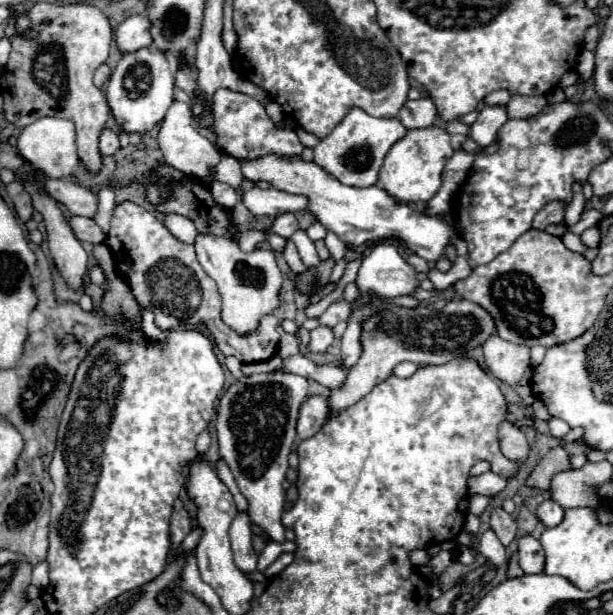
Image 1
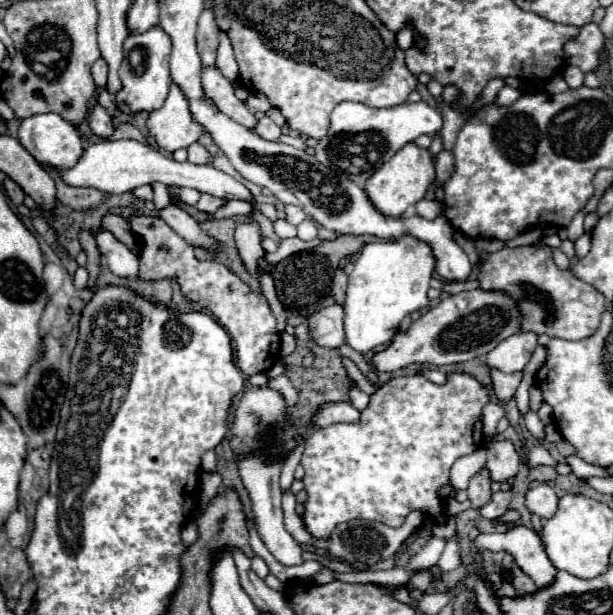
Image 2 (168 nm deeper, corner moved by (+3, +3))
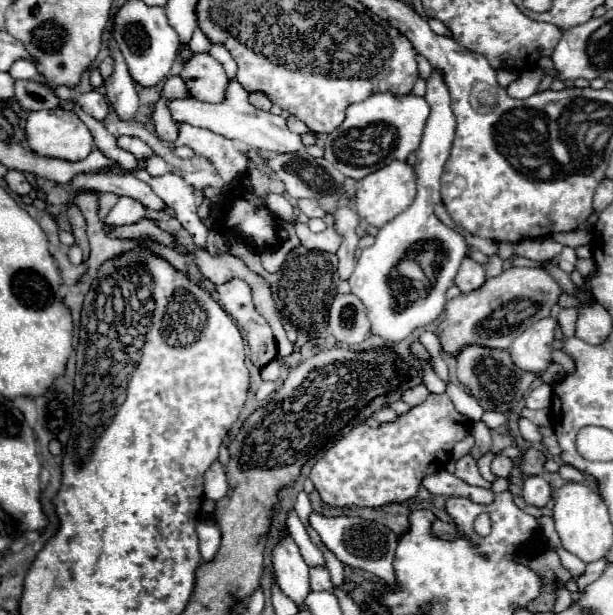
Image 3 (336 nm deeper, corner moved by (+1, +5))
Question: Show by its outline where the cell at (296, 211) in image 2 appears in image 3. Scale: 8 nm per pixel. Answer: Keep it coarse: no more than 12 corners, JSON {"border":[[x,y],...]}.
{"border":[[298,200],[308,218],[324,218],[326,212],[314,200]]}

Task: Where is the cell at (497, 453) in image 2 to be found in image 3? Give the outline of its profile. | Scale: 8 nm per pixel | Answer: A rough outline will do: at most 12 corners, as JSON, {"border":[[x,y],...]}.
{"border":[[496,454],[492,472],[508,478],[512,470],[512,458]]}

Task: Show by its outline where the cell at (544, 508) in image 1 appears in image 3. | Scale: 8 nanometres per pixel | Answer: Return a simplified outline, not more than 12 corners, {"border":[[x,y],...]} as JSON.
{"border":[[528,476],[522,498],[544,508],[552,498],[552,486],[542,476]]}

